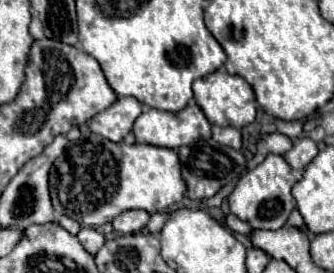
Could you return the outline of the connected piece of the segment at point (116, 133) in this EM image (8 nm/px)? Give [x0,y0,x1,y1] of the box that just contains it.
[89,97,141,141]

